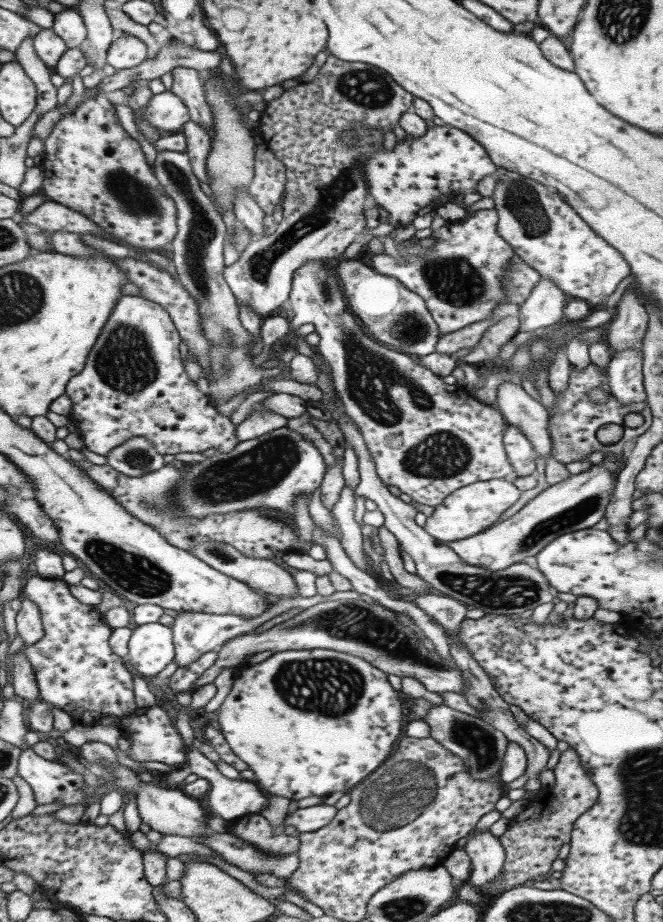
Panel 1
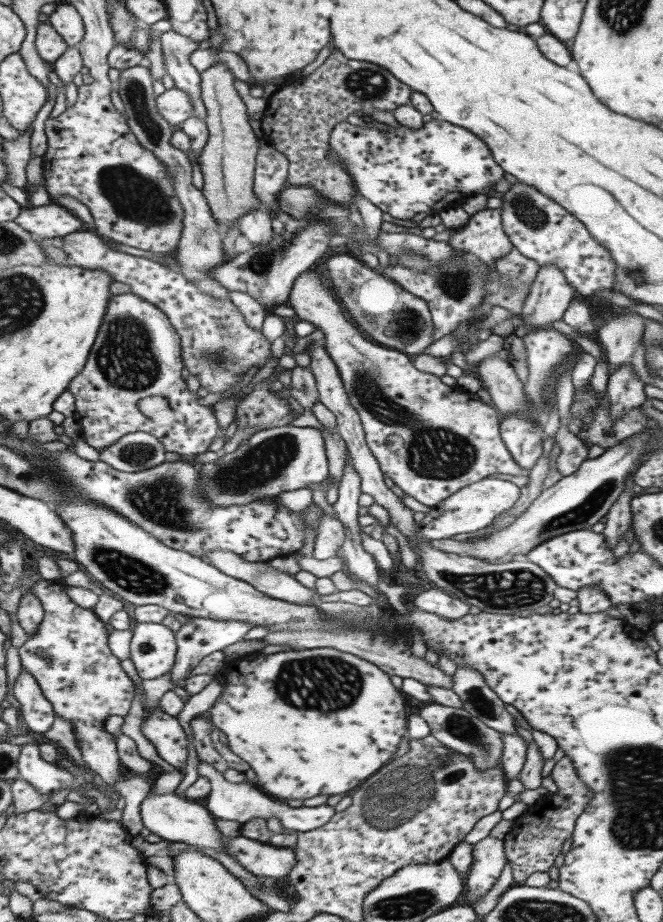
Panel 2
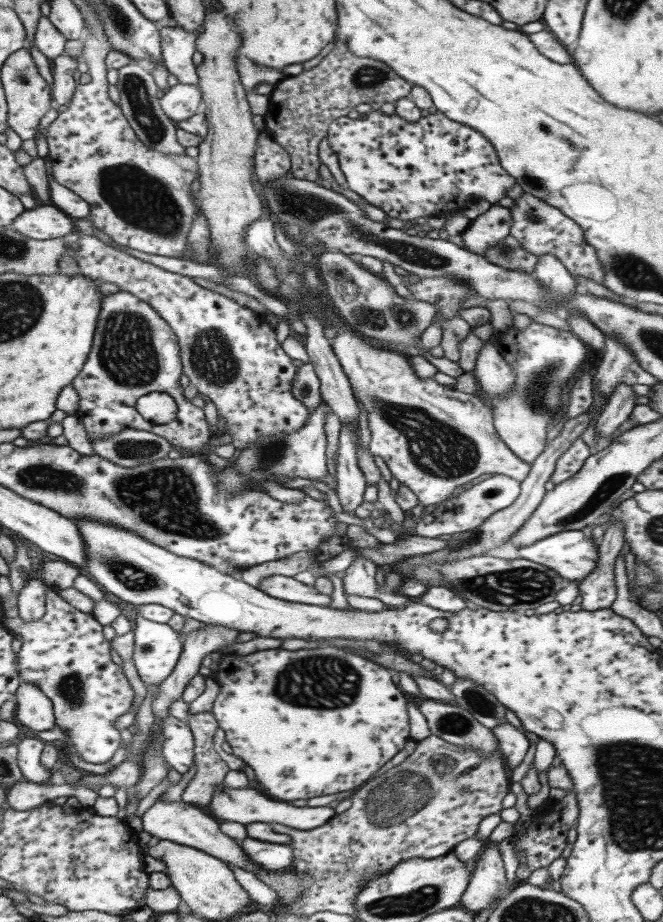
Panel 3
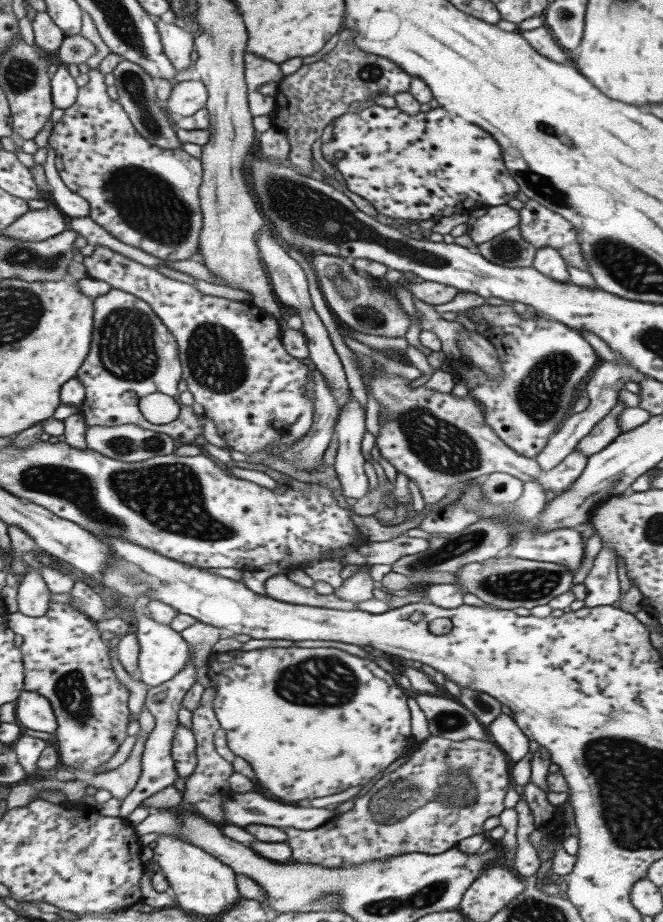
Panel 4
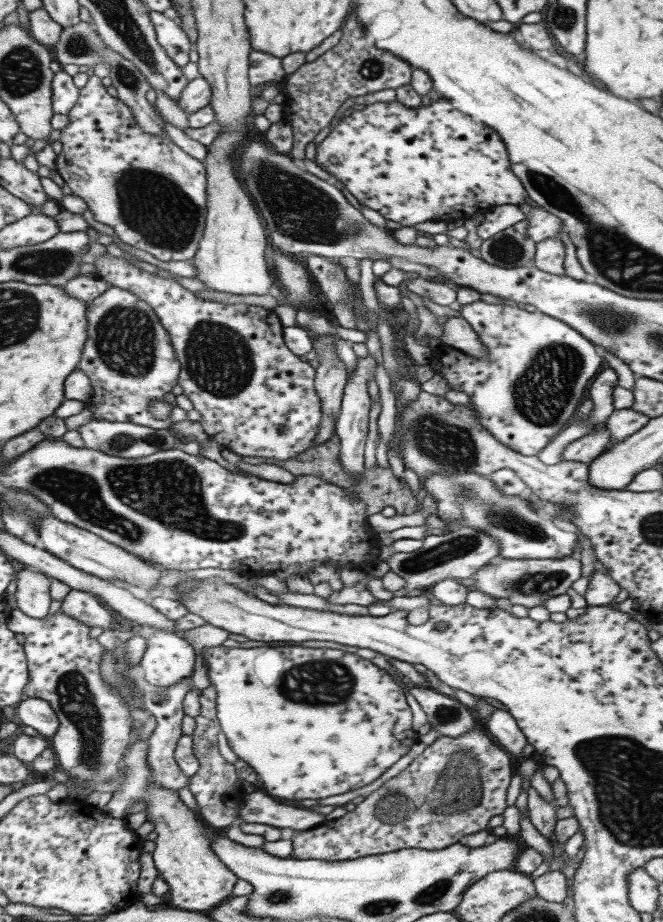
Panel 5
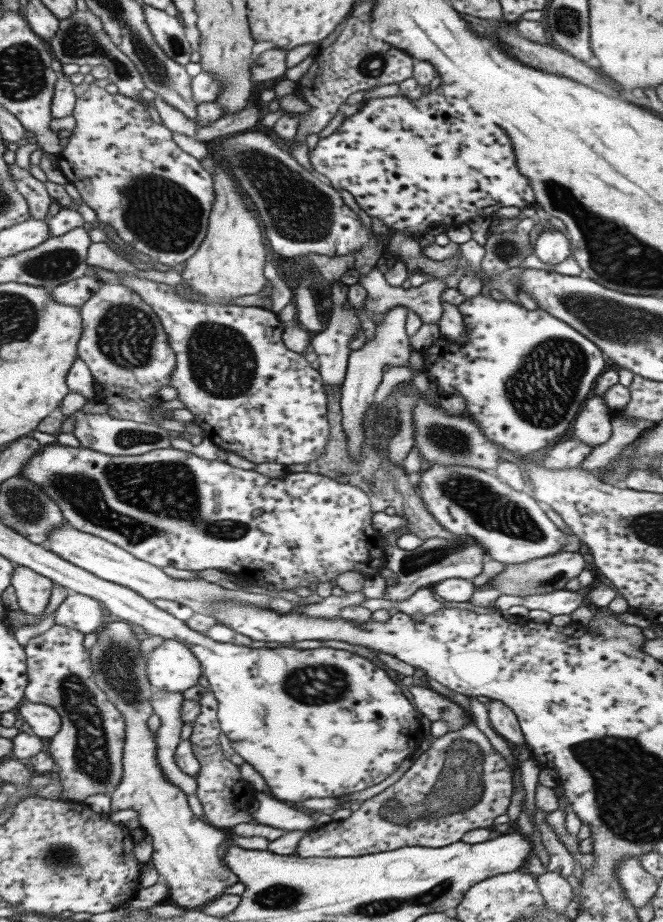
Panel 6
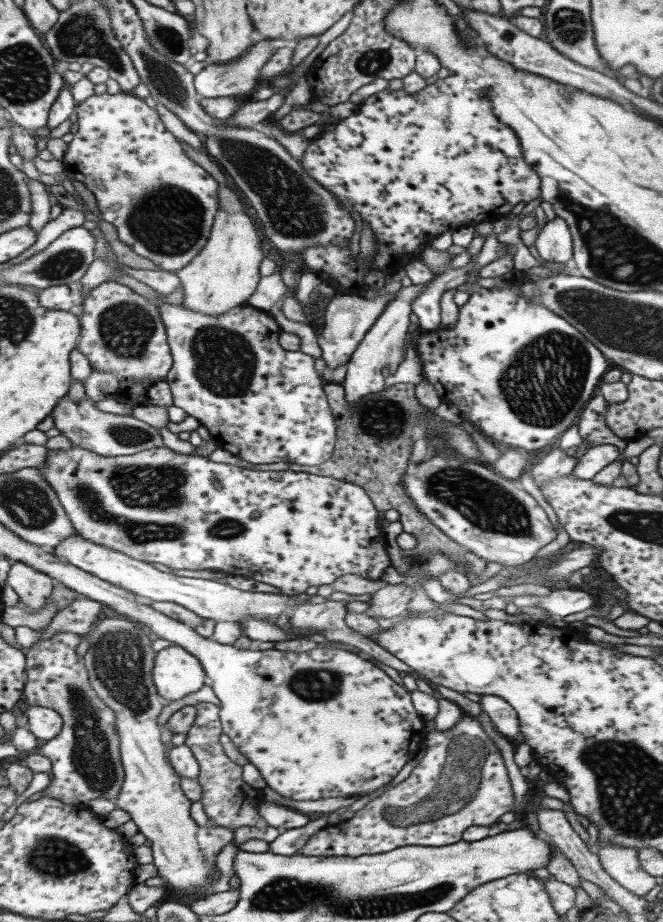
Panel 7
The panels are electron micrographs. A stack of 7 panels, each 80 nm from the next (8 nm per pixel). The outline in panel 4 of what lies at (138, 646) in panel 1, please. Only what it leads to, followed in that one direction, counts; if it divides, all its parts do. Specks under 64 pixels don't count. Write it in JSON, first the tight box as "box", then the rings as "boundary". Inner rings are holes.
{"box":[132,590,190,687],"boundary":[[[146,590],[145,594],[139,595],[132,603],[132,609],[136,619],[135,636],[138,640],[139,654],[137,657],[137,667],[140,670],[140,681],[148,687],[159,686],[173,678],[186,666],[190,658],[189,644],[181,638],[180,633],[175,632],[169,625],[155,622],[145,613],[145,606],[153,590]]]}

